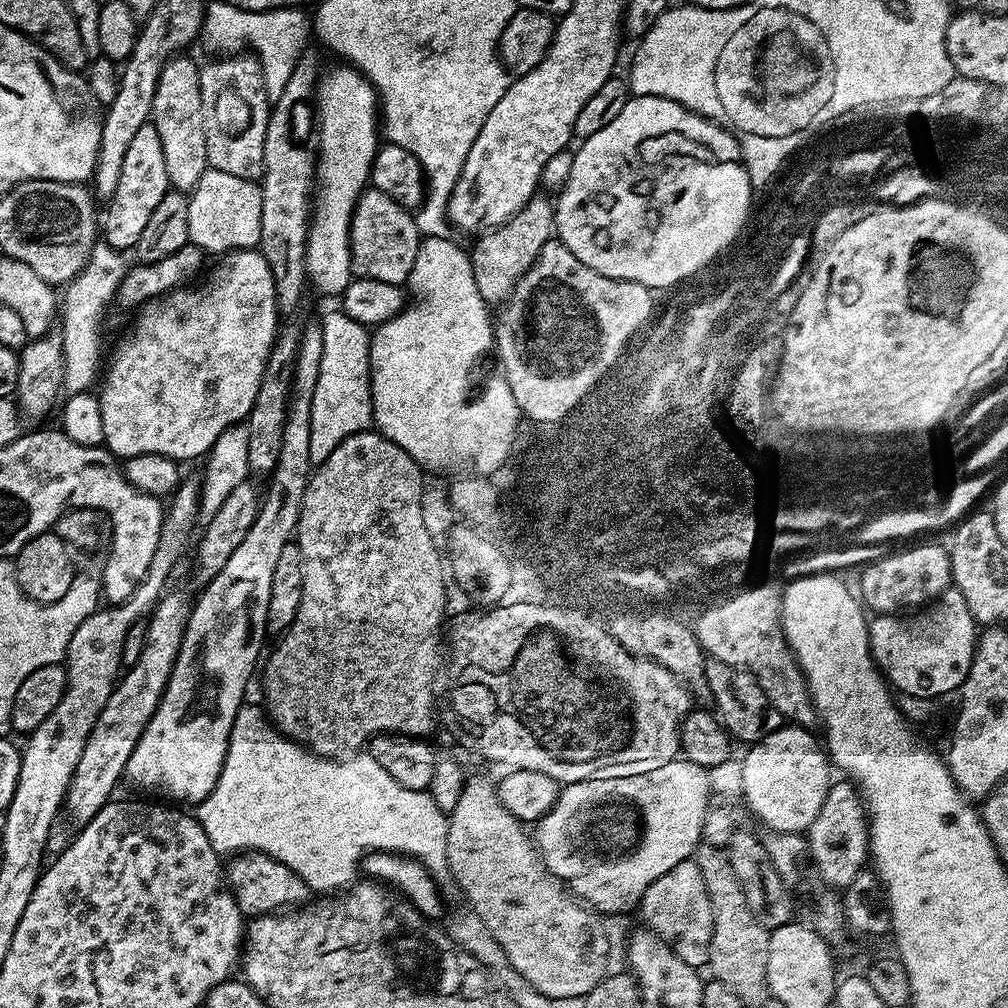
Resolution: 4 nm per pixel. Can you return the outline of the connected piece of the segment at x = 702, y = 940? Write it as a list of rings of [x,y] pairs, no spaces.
[[[689,858],[678,862],[674,870],[666,870],[662,878],[650,882],[646,886],[646,894],[642,894],[638,915],[644,919],[643,927],[647,931],[654,933],[682,962],[686,962],[697,970],[703,969],[708,962],[710,954],[710,938],[714,930],[714,914],[710,910],[710,894],[706,894],[706,881],[702,878],[702,870],[698,870],[695,859]]]

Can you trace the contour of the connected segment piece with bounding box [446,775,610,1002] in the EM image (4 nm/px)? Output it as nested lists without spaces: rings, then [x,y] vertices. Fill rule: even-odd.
[[[469,775],[464,782],[464,789],[448,816],[448,845],[446,858],[452,871],[455,887],[464,891],[468,899],[467,907],[490,930],[494,942],[506,950],[510,966],[534,986],[549,1000],[579,1001],[588,995],[598,982],[609,975],[608,968],[608,932],[604,929],[605,921],[593,912],[587,904],[576,899],[564,884],[540,860],[533,837],[524,833],[525,825],[506,810],[499,800],[497,785],[484,776]]]

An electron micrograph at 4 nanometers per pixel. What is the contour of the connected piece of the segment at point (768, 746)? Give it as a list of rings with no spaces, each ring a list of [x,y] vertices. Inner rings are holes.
[[[781,726],[778,730],[767,732],[758,743],[751,745],[744,756],[744,765],[740,768],[740,788],[744,791],[744,800],[748,808],[761,820],[765,829],[773,832],[807,833],[808,827],[818,818],[818,810],[822,810],[822,802],[826,802],[826,794],[830,787],[828,768],[830,760],[825,749],[811,736],[804,726]]]

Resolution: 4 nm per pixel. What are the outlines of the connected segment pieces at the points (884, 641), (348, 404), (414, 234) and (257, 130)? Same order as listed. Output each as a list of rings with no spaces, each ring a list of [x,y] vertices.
[[[949,586],[931,606],[923,610],[911,614],[880,614],[875,619],[868,625],[868,645],[872,648],[872,659],[897,693],[930,700],[941,698],[947,692],[955,693],[964,683],[976,649],[978,625],[972,619],[970,610],[966,610],[966,598],[962,598],[958,589]]]
[[[338,309],[320,320],[323,330],[322,359],[318,381],[311,402],[310,462],[319,467],[354,433],[367,431],[373,425],[372,387],[369,378],[369,329]]]
[[[369,187],[361,192],[358,198],[356,208],[352,212],[352,225],[348,231],[353,277],[403,285],[418,258],[421,239],[415,215],[409,209],[398,206],[394,198]]]
[[[252,54],[212,58],[208,65],[200,68],[200,89],[208,167],[235,177],[259,181],[264,175],[262,146],[266,142],[270,111],[260,61]]]

